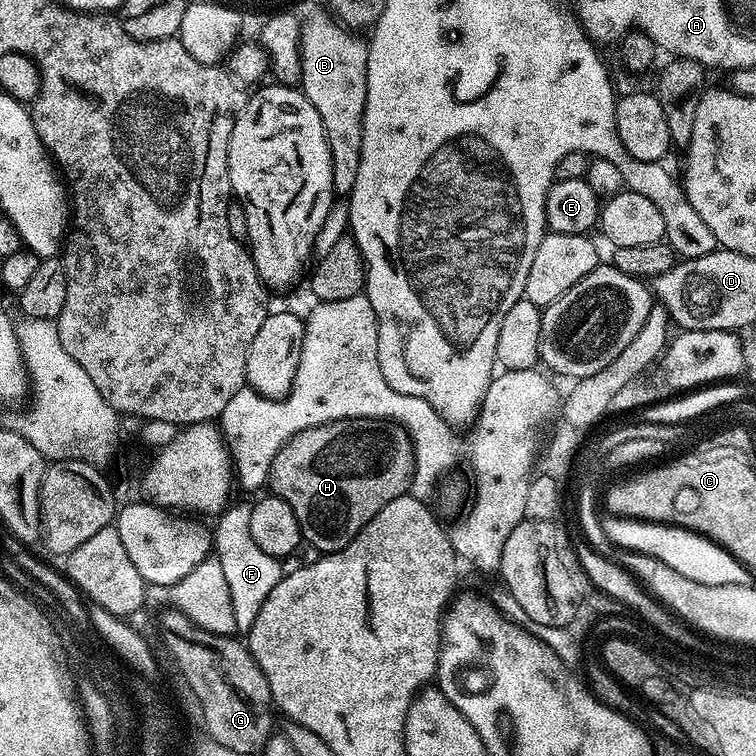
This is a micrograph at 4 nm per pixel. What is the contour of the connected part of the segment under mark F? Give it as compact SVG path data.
M251 501L231 503L215 521L213 527L213 551L215 559L223 566L227 585L230 587L231 605L234 607L235 626L239 633L246 634L253 625L262 603L269 597L284 575L281 559L259 549L250 535Z

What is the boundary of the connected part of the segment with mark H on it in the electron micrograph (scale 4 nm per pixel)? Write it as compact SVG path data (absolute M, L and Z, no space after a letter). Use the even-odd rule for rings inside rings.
M363 416L362 418L346 418L331 420L320 426L307 428L294 434L278 450L274 462L268 471L267 487L271 495L282 498L290 510L294 510L294 518L298 518L301 537L317 548L317 553L337 552L348 545L386 506L386 502L394 502L394 498L405 495L414 481L416 471L416 450L408 429L399 422L388 418Z

